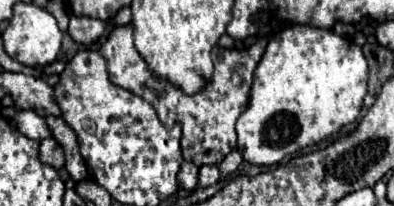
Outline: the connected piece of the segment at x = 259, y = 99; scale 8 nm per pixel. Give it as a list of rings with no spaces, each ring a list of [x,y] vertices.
[[[290,25],[266,47],[256,71],[250,105],[236,123],[238,151],[252,165],[276,165],[284,157],[338,133],[362,111],[368,63],[362,49],[330,29]]]

